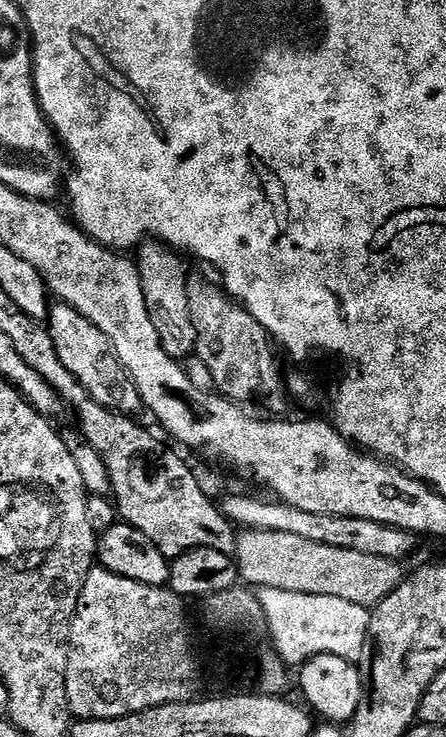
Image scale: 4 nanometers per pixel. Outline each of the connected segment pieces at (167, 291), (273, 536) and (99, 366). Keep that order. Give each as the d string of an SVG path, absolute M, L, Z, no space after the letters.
M156 238L145 240L139 245L136 254L134 263L142 282L142 292L146 294L154 330L158 330L162 350L166 350L166 354L170 354L175 360L187 361L196 351L194 322L190 319L189 269L184 268L180 261L183 260L181 253Z
M243 529L236 537L234 559L240 580L253 589L330 594L369 610L389 596L406 575L401 561L358 554L358 550L338 550L338 546L322 546L322 542L310 542L310 538L298 538L298 534L286 534L282 530Z
M56 302L48 309L46 327L50 338L54 338L54 350L58 350L58 358L82 382L82 386L96 402L112 412L121 412L131 417L144 408L138 386L134 378L130 378L126 366L122 366L110 338L106 338L106 334L102 334L102 330L98 330L90 318L76 312L65 302Z

